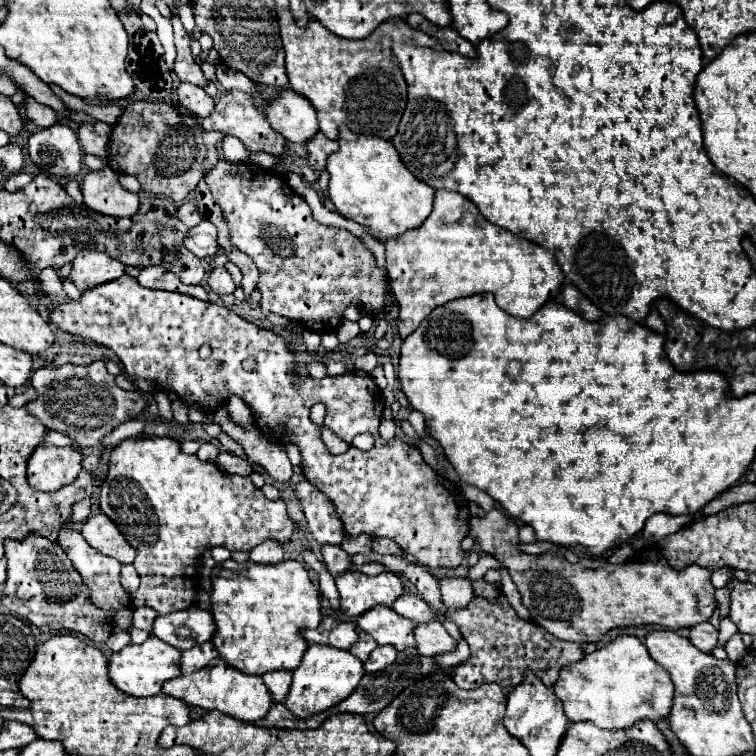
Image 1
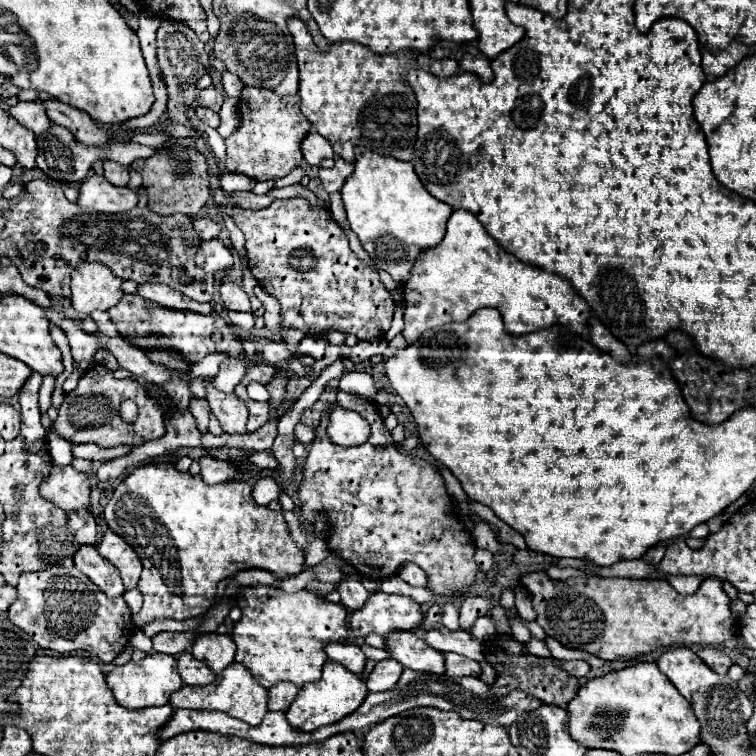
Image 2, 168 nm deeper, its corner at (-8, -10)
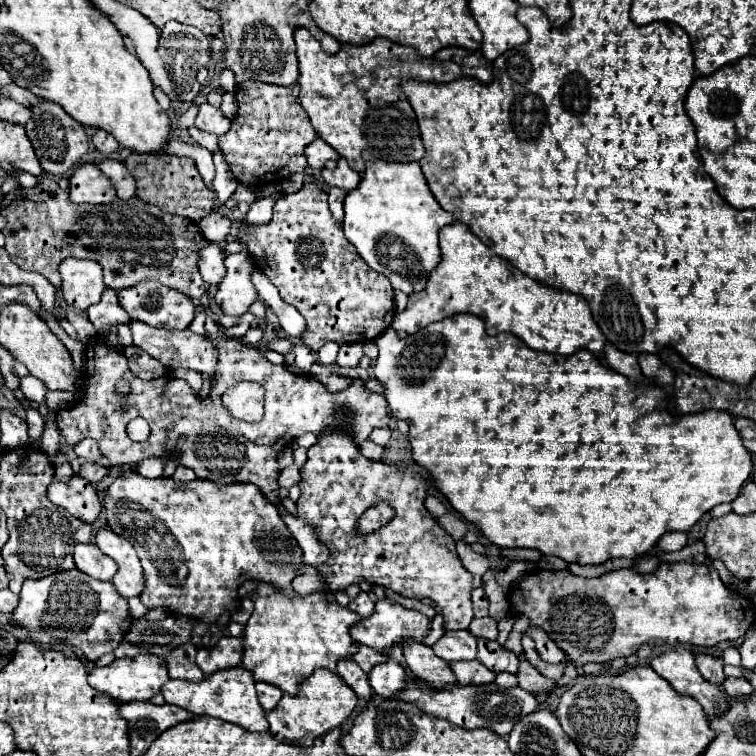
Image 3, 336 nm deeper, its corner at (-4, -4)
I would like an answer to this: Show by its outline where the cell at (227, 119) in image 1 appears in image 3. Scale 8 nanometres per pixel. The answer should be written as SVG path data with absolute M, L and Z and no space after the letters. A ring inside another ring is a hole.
M242 82L236 86L238 112L232 120L232 128L218 136L218 146L240 184L262 188L292 172L306 168L304 148L316 138L308 114L298 100L300 86L274 86L264 82Z

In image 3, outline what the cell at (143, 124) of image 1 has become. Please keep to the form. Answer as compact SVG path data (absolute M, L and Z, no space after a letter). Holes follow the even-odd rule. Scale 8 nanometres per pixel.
M132 152L126 158L126 168L130 170L130 174L136 178L136 196L148 204L158 206L160 210L168 212L168 214L178 214L178 216L186 216L190 220L200 220L204 218L204 214L212 212L212 204L214 204L214 190L210 190L204 180L200 178L196 166L192 160L188 158L178 158L178 156L168 156L168 154L136 154Z

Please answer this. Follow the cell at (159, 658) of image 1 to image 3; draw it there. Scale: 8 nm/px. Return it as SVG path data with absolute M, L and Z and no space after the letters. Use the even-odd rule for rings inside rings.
M138 654L134 658L116 658L110 666L104 668L94 668L88 676L88 684L102 692L108 694L110 698L118 702L134 702L134 700L150 700L156 696L162 688L164 682L168 682L168 668L164 666L164 658L154 656L154 654Z

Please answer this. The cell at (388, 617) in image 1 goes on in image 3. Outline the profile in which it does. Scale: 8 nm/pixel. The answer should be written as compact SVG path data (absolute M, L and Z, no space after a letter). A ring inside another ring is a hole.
M408 640L402 644L402 650L412 674L422 682L426 682L428 686L444 688L446 684L456 684L456 676L452 674L450 666L442 658L436 658L430 646Z

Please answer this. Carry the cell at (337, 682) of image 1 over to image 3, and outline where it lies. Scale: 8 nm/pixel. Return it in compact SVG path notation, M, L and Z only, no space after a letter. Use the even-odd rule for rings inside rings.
M320 668L320 670L314 670L308 682L300 684L300 694L296 696L284 694L278 706L266 714L266 718L270 724L270 732L276 740L310 746L314 738L330 732L332 728L338 728L350 716L356 702L358 702L356 692L338 674Z

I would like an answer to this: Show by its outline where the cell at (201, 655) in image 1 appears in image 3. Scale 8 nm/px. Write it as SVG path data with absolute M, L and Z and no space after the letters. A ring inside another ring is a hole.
M182 644L164 656L170 678L186 678L190 682L204 680L204 672L196 666L196 646Z

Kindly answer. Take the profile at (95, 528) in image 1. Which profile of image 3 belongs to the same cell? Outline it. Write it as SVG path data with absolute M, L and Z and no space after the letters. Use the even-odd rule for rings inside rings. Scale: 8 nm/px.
M102 528L96 534L96 546L118 564L118 572L112 578L116 590L124 598L138 596L144 590L144 578L136 550L122 536L114 534L108 528Z

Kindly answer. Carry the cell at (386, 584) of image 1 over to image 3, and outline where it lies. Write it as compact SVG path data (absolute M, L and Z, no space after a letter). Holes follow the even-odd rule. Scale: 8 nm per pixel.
M388 598L376 600L376 608L368 618L362 618L352 626L350 636L378 652L388 652L400 638L414 638L420 642L430 630L430 620L418 610L400 606Z

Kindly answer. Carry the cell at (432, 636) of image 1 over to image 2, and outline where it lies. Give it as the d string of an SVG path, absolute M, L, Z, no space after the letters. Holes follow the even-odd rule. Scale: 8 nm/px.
M444 654L446 656L446 674L452 678L462 678L462 676L476 676L480 678L482 670L478 662L472 662L464 656L456 656L456 654Z

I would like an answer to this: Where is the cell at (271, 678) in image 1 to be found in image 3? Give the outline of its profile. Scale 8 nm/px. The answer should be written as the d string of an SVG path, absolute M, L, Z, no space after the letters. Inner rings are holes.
M256 682L256 692L258 692L260 704L266 712L270 712L282 698L282 690L276 686L268 686L266 682Z

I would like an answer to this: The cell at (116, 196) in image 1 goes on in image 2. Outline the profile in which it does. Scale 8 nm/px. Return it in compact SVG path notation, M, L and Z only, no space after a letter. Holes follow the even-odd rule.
M90 176L82 182L80 194L78 194L78 204L92 208L96 212L104 214L114 214L114 212L124 212L132 210L138 204L138 198L134 190L130 188L116 188L108 184L104 176Z

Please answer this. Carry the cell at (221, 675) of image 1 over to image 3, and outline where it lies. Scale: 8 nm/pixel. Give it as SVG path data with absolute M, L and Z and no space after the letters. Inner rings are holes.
M242 666L228 668L228 670L218 670L210 676L206 676L198 684L188 682L188 680L168 680L162 686L162 696L168 704L186 708L194 714L214 716L214 718L220 718L224 722L238 724L238 726L242 726L246 730L252 730L252 732L266 732L268 730L264 708L260 706L256 690L254 690L254 678Z

